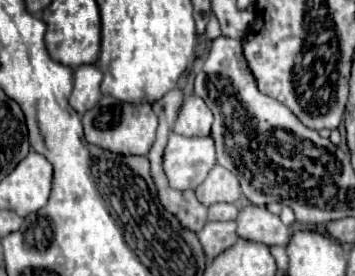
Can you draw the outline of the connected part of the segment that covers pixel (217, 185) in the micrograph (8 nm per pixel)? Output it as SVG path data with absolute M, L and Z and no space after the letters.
M215 165L211 169L207 179L203 181L203 185L199 185L195 193L205 207L213 203L235 203L241 197L237 177L221 165Z

